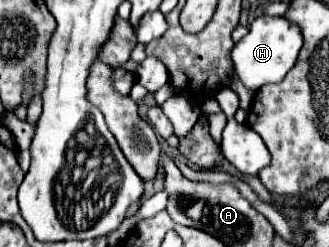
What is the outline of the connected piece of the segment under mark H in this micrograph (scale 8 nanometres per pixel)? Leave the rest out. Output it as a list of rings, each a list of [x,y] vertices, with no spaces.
[[[260,16],[250,24],[250,32],[240,42],[234,44],[230,58],[238,80],[250,92],[256,92],[266,84],[280,82],[280,78],[284,78],[288,70],[296,64],[300,48],[302,48],[302,34],[292,22],[286,22],[284,18]]]

